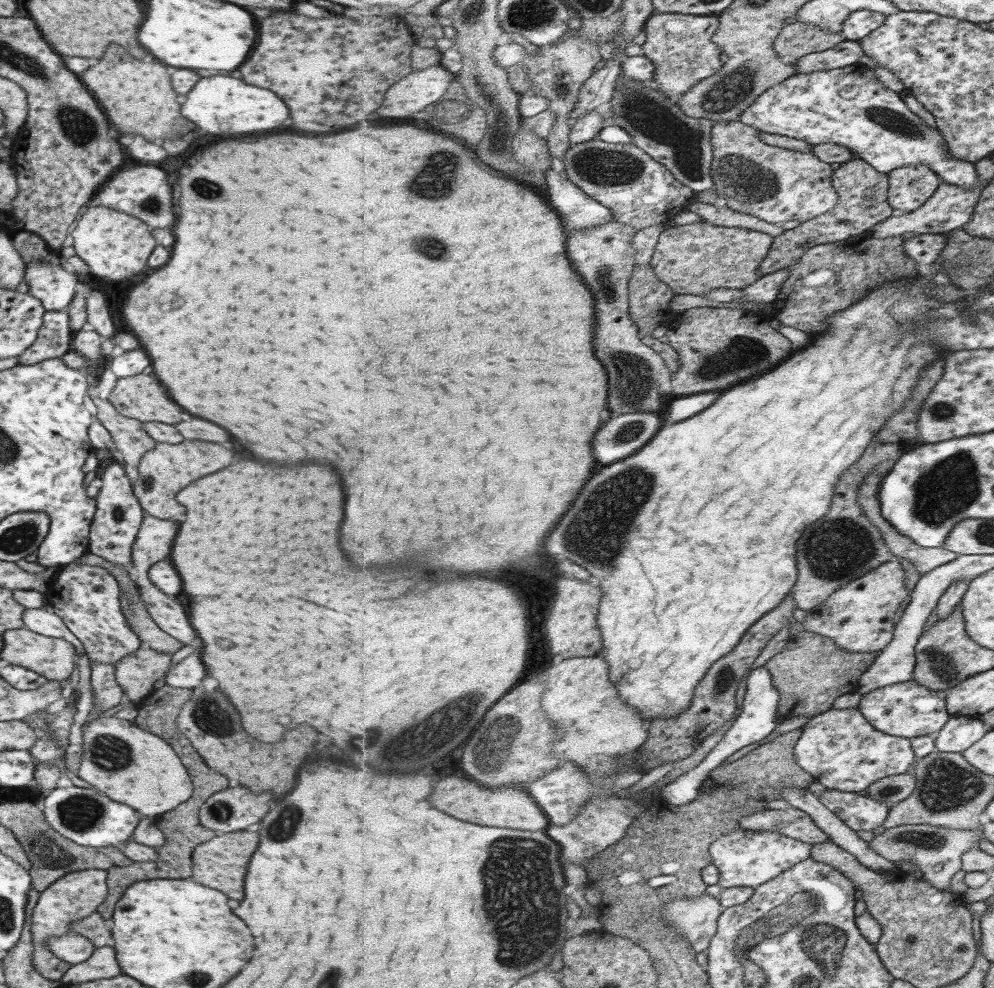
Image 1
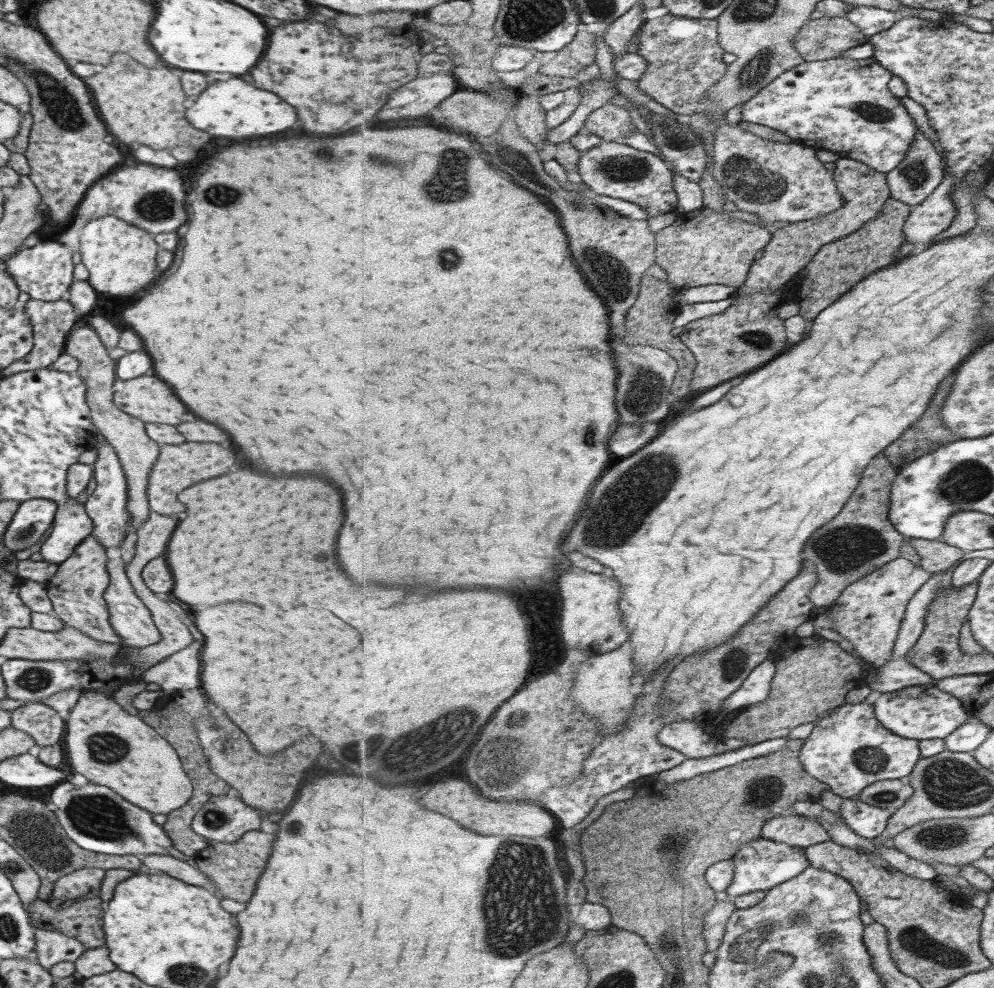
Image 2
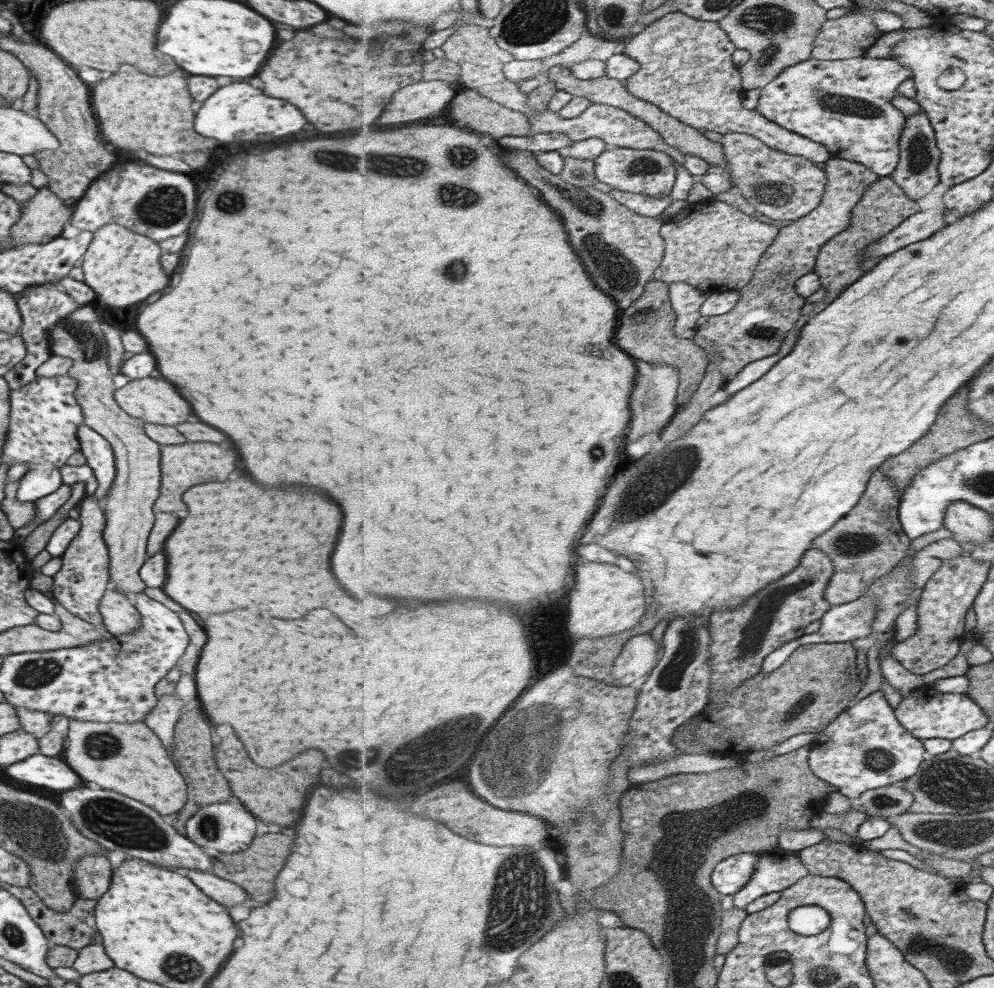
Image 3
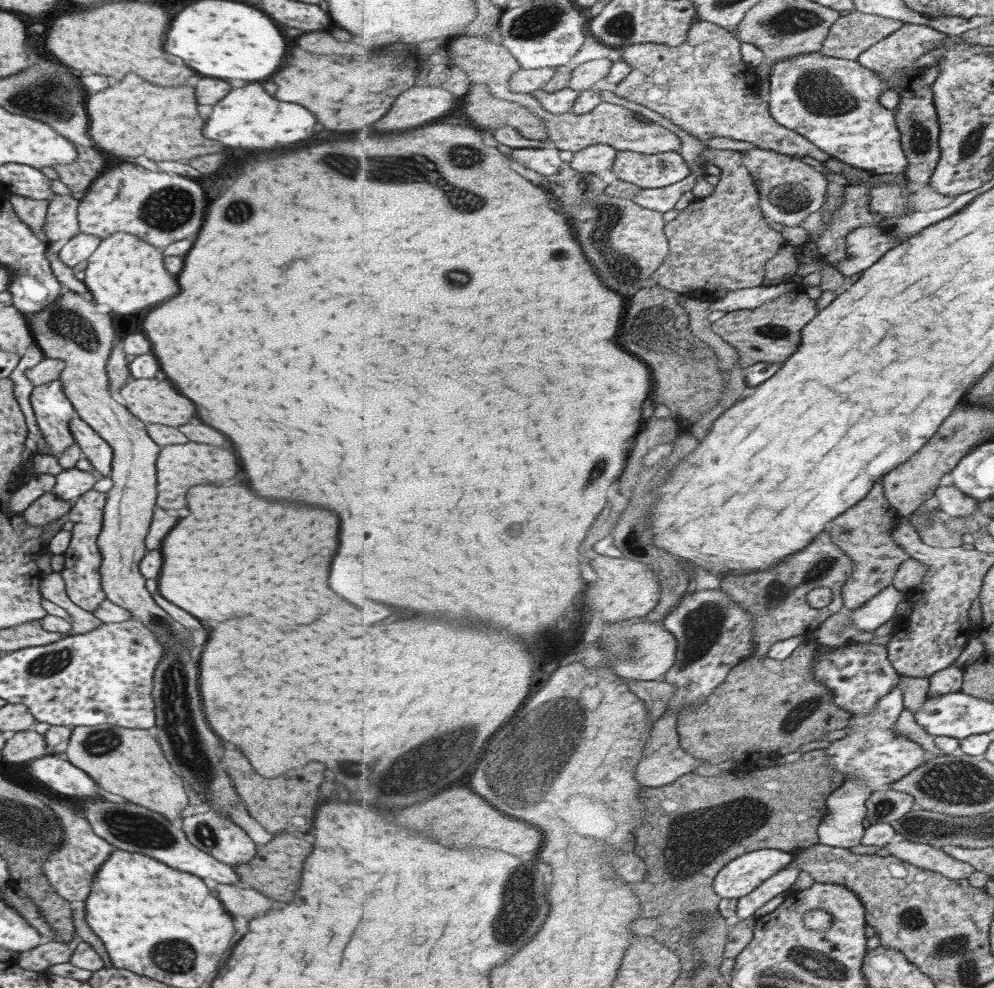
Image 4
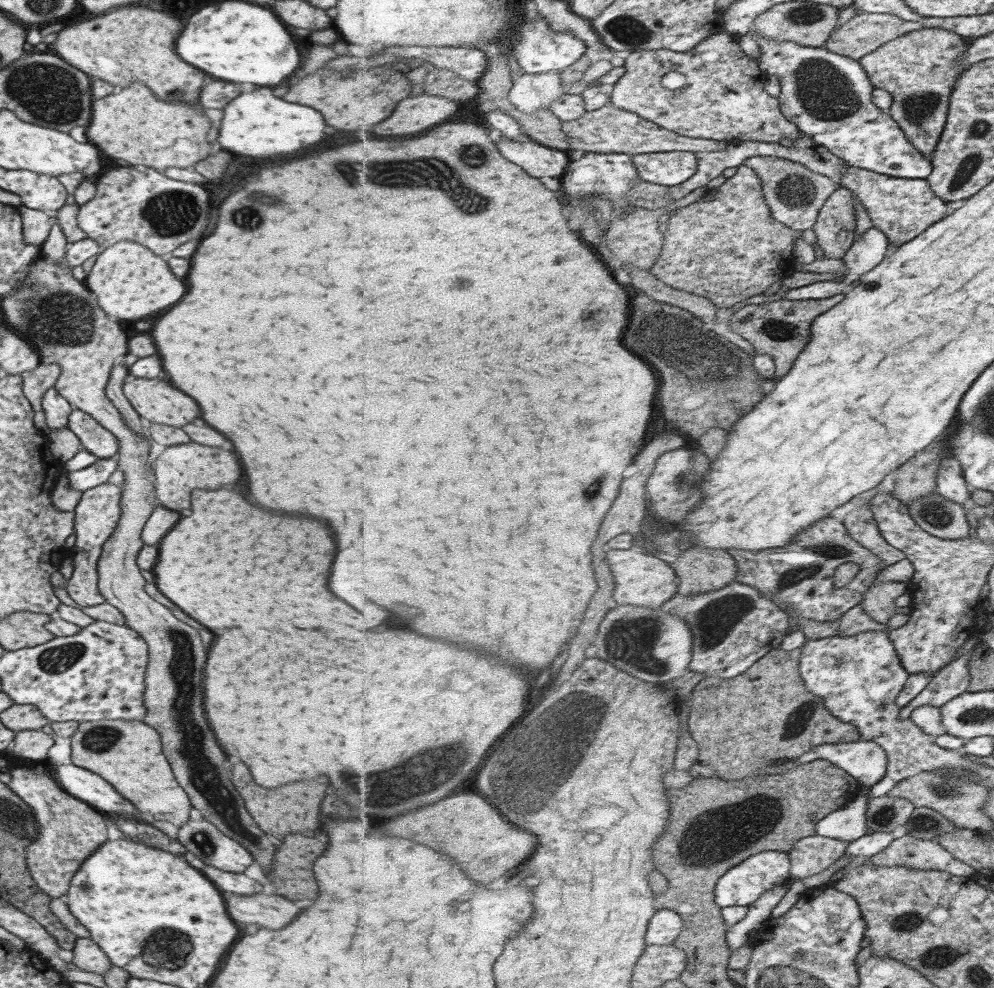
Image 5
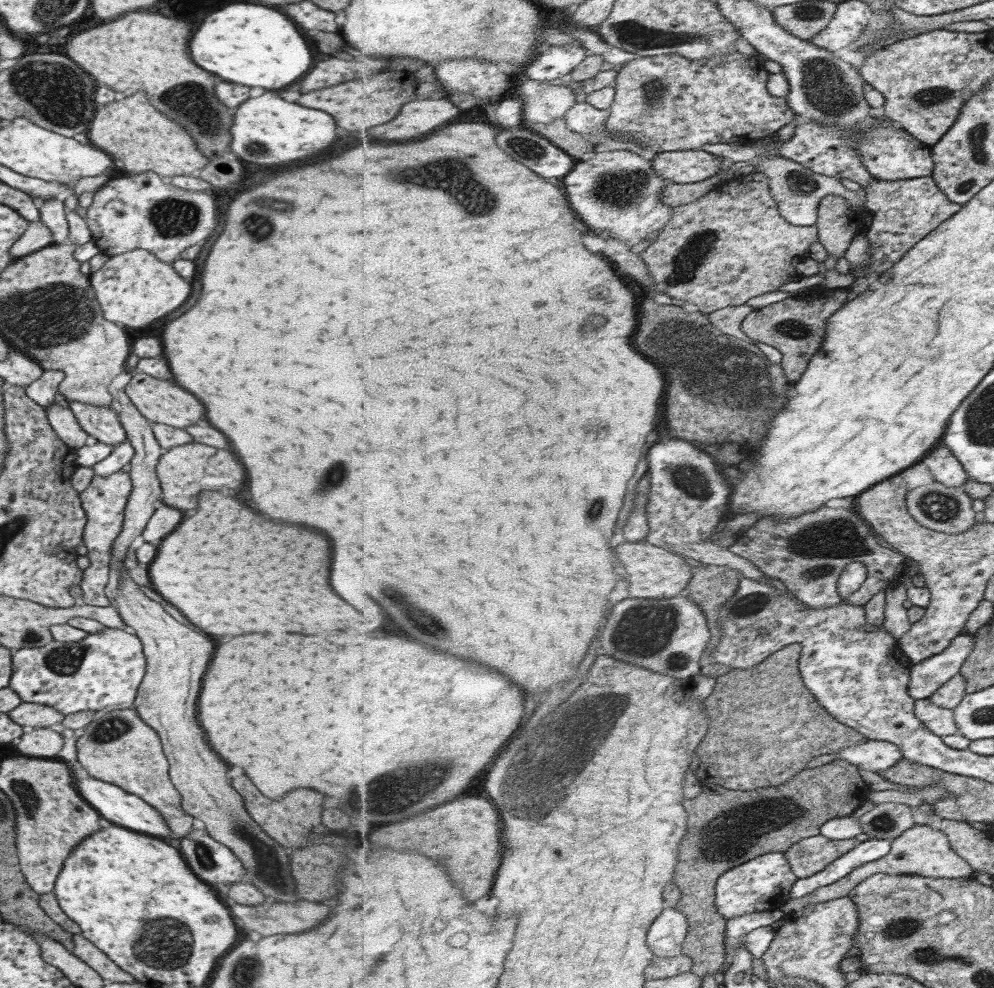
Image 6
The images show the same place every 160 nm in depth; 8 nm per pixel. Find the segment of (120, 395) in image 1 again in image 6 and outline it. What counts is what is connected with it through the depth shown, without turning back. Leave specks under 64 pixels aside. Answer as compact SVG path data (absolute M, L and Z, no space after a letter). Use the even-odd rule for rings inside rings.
M131 374L132 378L124 387L124 393L135 405L143 418L157 424L167 424L173 428L185 428L195 424L203 416L203 406L195 396L181 390L179 386L169 384L167 380L157 380L147 374Z

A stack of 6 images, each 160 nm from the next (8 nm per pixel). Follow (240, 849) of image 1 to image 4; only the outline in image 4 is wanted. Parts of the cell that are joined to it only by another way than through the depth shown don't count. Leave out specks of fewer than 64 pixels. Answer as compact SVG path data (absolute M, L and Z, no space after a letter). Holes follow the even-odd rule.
M285 832L273 835L273 838L265 845L255 849L255 855L249 863L233 865L233 871L240 878L240 885L255 889L273 900L289 902L293 898L293 892L299 886L299 874L301 874L301 864L307 856L307 842L297 840Z

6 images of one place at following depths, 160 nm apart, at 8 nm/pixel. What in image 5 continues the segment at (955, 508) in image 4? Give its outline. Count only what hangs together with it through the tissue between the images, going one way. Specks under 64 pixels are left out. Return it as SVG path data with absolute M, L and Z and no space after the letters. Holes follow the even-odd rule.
M955 456L942 460L937 480L936 492L963 506L972 504L972 487L966 481L961 461Z

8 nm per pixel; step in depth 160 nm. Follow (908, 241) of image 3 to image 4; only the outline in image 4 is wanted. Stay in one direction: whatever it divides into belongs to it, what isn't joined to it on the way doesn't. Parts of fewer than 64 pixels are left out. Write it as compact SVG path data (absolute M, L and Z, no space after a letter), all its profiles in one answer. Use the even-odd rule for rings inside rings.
M875 226L856 228L848 237L847 258L839 264L828 265L845 277L863 274L871 266L876 265L887 252L892 252L898 245L911 237L893 237L880 232Z

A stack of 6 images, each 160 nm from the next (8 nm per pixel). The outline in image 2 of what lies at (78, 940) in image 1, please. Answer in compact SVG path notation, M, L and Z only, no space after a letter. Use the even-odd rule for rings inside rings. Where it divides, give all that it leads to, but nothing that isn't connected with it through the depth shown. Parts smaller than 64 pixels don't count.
M35 929L34 958L47 971L57 962L73 962L85 948L78 940L59 932Z

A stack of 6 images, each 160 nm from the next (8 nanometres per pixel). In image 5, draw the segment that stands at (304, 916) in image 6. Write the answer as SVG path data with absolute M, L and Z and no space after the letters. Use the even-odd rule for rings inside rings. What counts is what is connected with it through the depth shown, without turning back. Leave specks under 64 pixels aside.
M221 892L224 907L230 918L239 924L257 924L261 928L279 930L289 924L297 914L299 906L281 895L265 895L261 892L239 896L230 892Z

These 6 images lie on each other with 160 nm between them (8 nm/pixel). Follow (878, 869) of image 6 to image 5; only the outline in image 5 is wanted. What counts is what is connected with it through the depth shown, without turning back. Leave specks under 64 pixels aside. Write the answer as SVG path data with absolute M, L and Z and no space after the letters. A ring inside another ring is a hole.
M910 835L896 838L887 850L868 859L865 864L937 870L966 878L977 870L965 861L959 860L939 841L933 838L921 839Z

